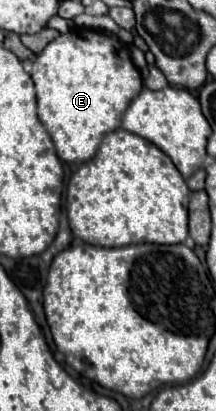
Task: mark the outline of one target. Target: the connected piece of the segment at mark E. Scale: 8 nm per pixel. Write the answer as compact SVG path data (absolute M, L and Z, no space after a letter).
M87 28L69 30L49 42L33 60L31 78L37 92L39 120L51 134L63 162L91 160L103 136L121 126L121 114L143 88L129 50L115 36Z

